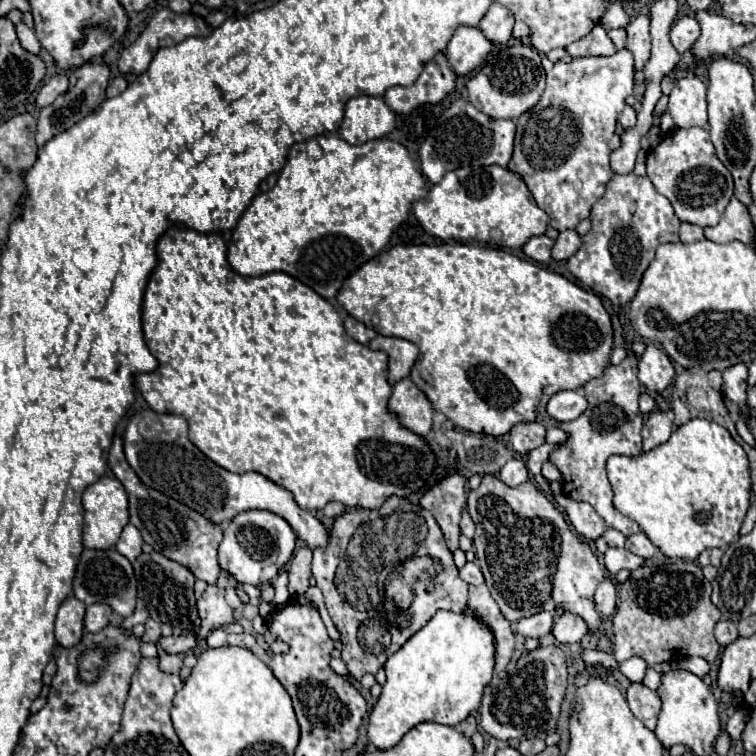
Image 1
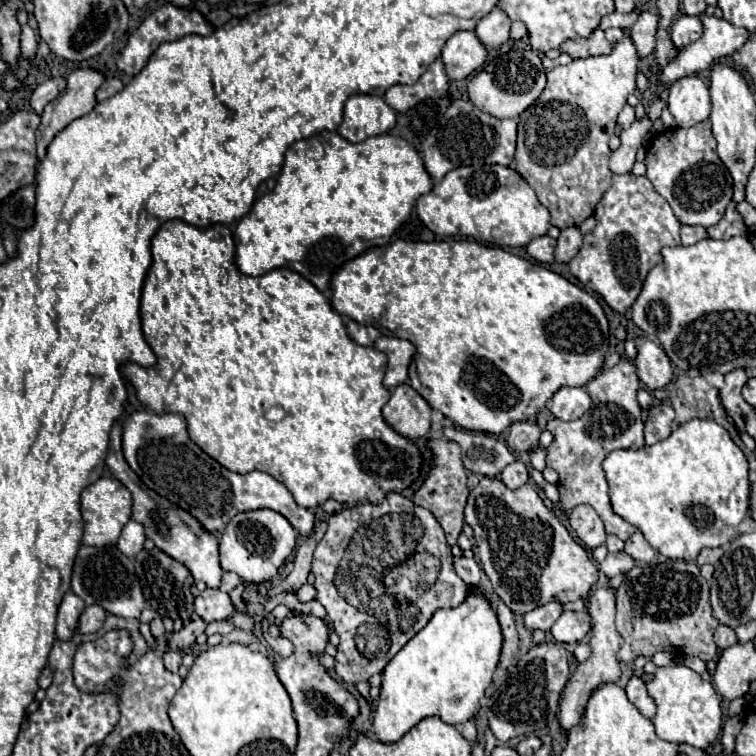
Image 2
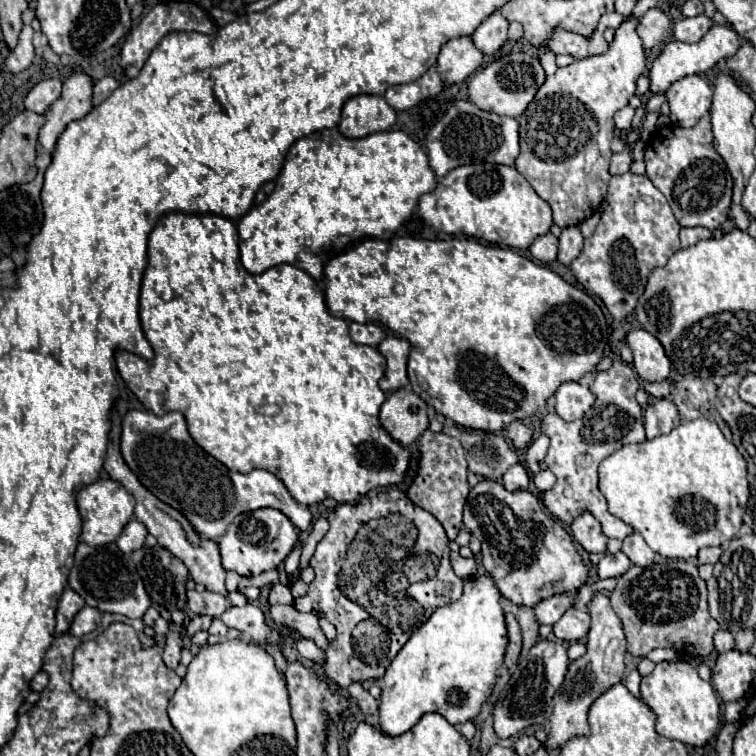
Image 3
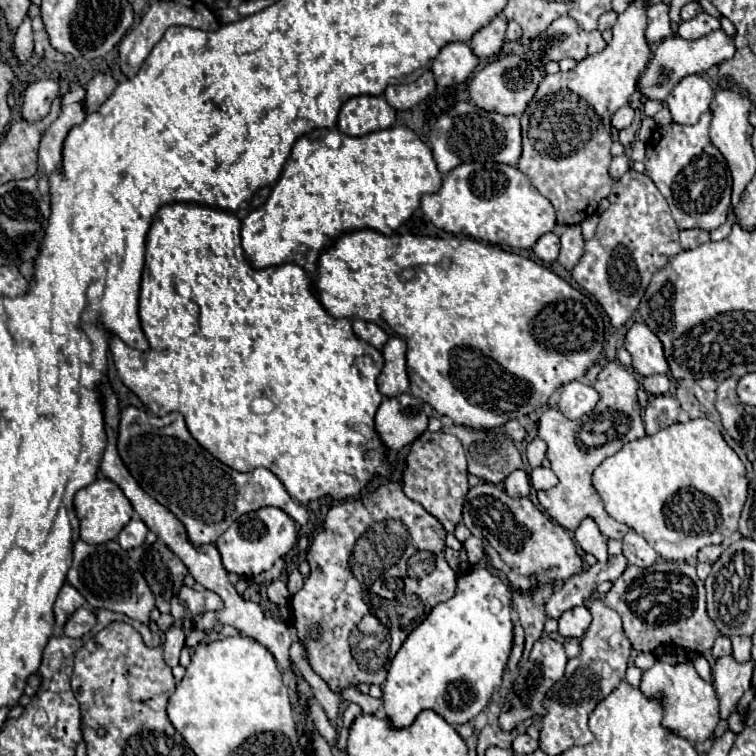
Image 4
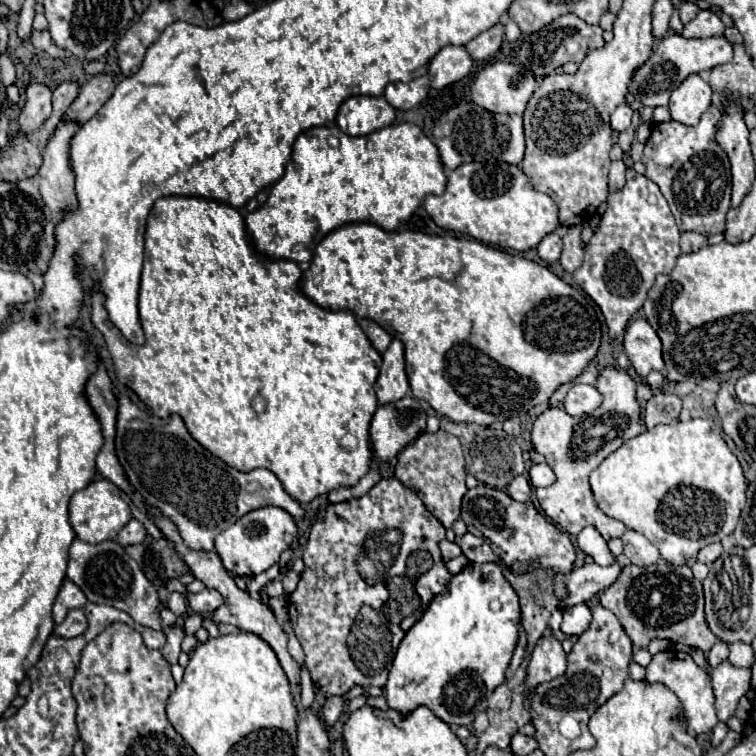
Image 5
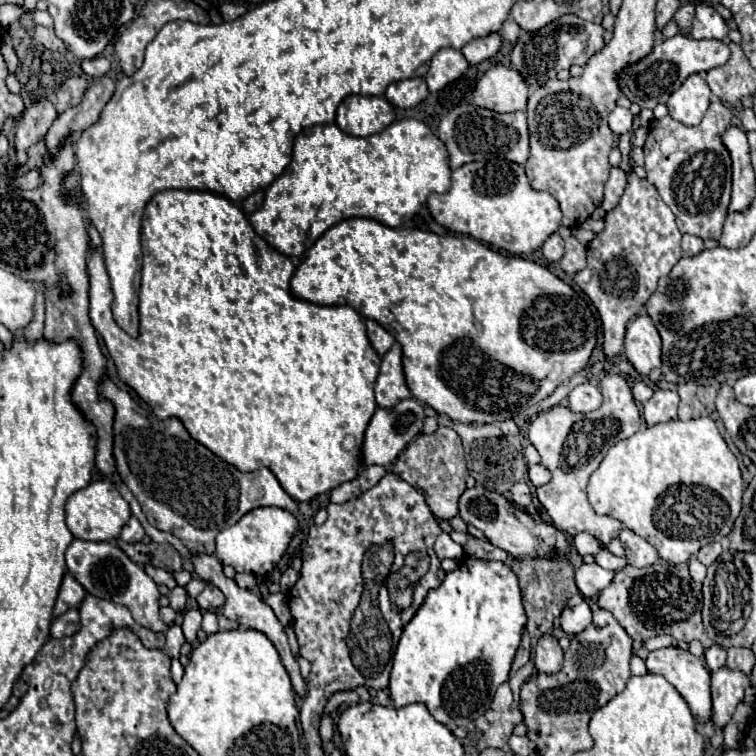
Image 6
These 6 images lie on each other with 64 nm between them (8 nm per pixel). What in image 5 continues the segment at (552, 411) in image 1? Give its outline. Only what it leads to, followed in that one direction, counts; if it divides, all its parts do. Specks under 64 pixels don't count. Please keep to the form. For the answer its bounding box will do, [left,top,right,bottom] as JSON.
[562,384,602,416]

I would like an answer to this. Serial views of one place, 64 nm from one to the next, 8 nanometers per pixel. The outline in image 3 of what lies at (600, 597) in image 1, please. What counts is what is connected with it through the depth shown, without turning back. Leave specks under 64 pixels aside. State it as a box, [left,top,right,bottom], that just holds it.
[546,592,626,746]

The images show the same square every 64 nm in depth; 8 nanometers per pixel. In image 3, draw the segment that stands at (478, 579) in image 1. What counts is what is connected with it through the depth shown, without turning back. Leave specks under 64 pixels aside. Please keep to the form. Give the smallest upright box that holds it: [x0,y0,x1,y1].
[450,552,478,580]

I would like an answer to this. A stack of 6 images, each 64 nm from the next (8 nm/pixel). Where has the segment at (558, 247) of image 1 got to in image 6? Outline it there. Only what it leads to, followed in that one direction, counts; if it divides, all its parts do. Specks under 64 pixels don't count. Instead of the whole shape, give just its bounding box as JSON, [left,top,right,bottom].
[560,234,586,276]

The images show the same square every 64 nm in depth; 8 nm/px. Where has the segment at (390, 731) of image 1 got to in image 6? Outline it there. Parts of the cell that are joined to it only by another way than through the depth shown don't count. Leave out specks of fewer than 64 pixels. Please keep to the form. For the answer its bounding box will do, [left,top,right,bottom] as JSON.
[388,556,526,728]

